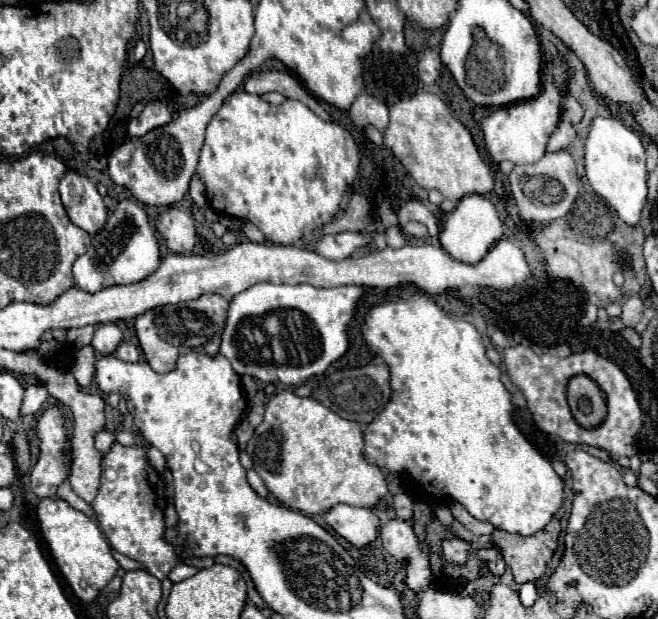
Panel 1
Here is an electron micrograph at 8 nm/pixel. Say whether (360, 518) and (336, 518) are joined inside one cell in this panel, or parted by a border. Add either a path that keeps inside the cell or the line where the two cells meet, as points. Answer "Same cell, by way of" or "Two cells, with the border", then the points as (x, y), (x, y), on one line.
Same cell, by way of (348, 516)

